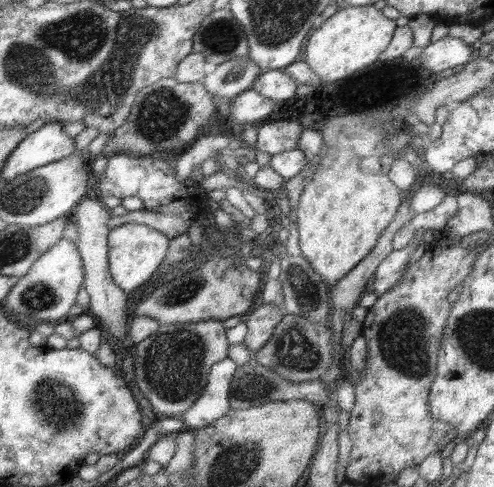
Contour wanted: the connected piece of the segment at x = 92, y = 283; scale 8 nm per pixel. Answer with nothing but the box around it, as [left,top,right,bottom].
[71,193,127,341]

